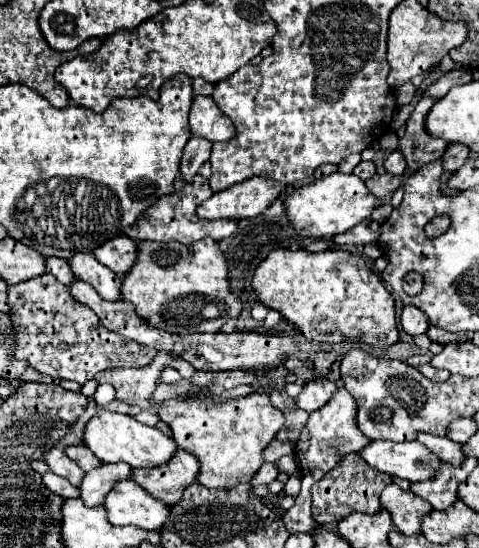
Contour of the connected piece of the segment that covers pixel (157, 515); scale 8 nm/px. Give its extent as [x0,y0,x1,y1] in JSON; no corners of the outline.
[105,479,171,531]

